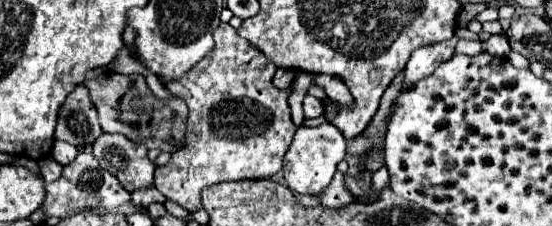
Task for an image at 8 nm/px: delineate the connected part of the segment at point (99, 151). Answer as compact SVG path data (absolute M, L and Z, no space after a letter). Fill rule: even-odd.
M103 133L93 145L93 155L105 171L121 179L127 191L153 187L155 165L147 159L147 147L131 143L123 135Z

